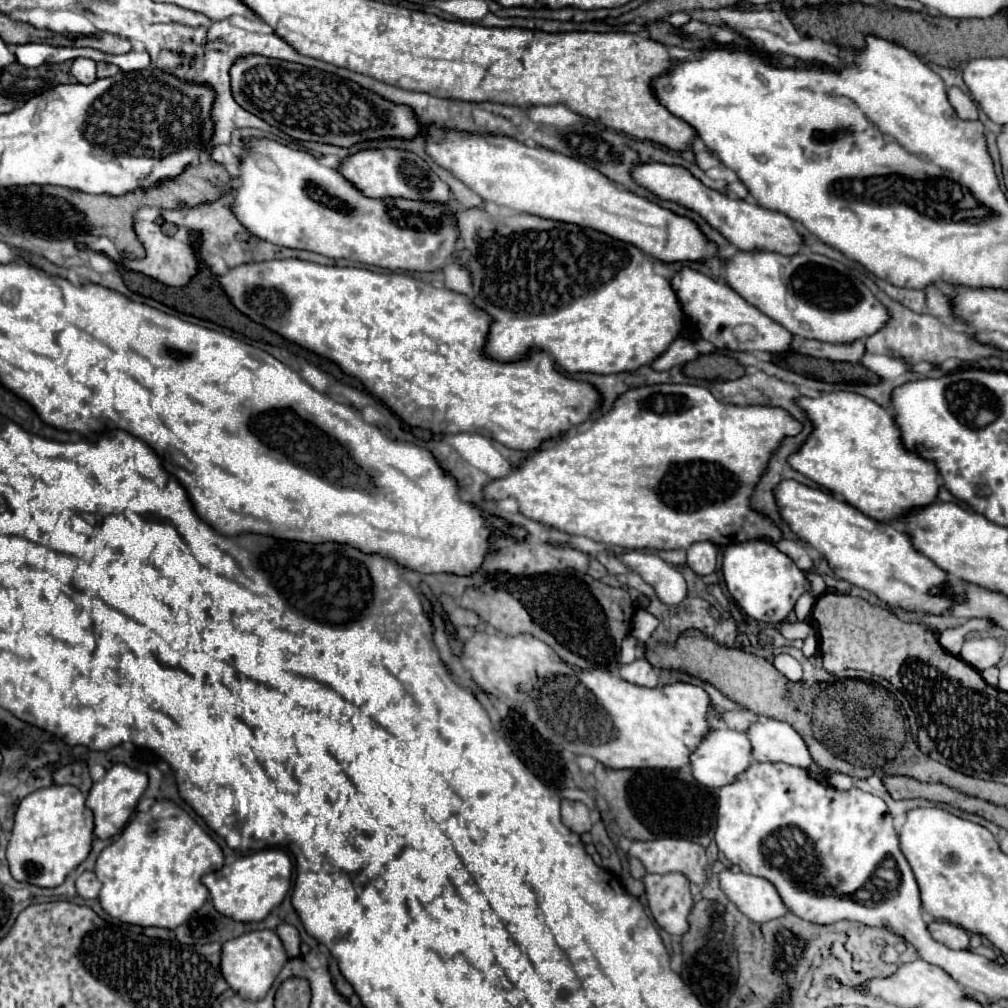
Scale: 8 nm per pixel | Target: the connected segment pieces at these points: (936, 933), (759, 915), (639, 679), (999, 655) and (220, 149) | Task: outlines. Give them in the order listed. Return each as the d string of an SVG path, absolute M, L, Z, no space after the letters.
M933 921L929 923L929 933L935 941L947 945L949 949L969 949L969 935L963 927L953 925L953 923L945 923L945 921Z
M723 869L719 873L719 887L741 913L757 923L771 921L787 913L777 889L763 877Z
M635 659L629 665L619 665L619 675L635 685L645 685L653 687L659 683L659 677L655 675L653 667L645 659Z
M977 637L967 639L961 649L961 659L969 665L973 665L977 671L983 671L987 667L997 665L1005 655L1005 643L995 637Z
M215 145L211 151L209 151L209 157L225 167L231 167L231 165L237 165L237 153L233 153L227 145Z

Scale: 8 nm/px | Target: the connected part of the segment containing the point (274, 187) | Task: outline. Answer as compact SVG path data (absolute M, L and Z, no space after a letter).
M245 139L243 141L243 155L241 155L241 163L239 163L239 185L235 187L235 195L233 201L229 203L229 209L233 211L233 215L239 219L239 223L255 237L275 243L279 247L291 247L291 249L307 249L307 251L315 251L333 259L351 259L351 261L359 261L365 265L375 265L381 269L389 269L389 271L435 271L435 269L443 269L443 265L453 257L453 251L457 247L457 231L453 227L453 219L449 217L449 211L441 205L425 205L423 201L405 201L405 199L385 199L385 201L377 201L371 197L365 197L351 181L347 181L337 169L325 167L321 165L313 155L309 155L307 151L299 151L299 149L291 149L287 145L281 145L273 139Z

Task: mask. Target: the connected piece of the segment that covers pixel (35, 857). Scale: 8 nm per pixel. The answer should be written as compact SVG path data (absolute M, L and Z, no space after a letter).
M51 785L29 793L17 807L13 833L7 845L7 861L15 881L37 885L37 887L57 887L65 877L75 871L89 855L93 843L93 813L85 805L85 795L73 785Z

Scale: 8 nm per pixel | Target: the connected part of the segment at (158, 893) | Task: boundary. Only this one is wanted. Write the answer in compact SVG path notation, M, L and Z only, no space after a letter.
M155 801L149 811L135 813L117 841L101 851L95 873L101 881L99 903L111 917L141 925L175 929L199 911L209 895L201 877L223 867L223 851L199 823L177 803Z

